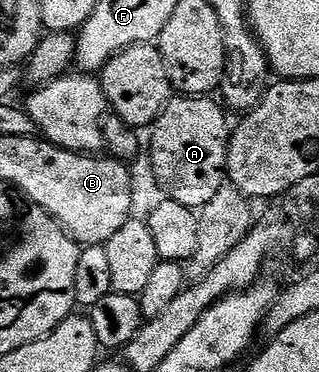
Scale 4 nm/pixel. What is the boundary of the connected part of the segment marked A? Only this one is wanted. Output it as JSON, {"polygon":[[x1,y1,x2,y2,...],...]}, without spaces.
{"polygon":[[210,96,171,97,152,126,150,166,154,169,154,178,166,198,184,204,191,212,208,204,227,181,226,150,230,146,231,131,228,126,226,130,227,111,214,100]]}

